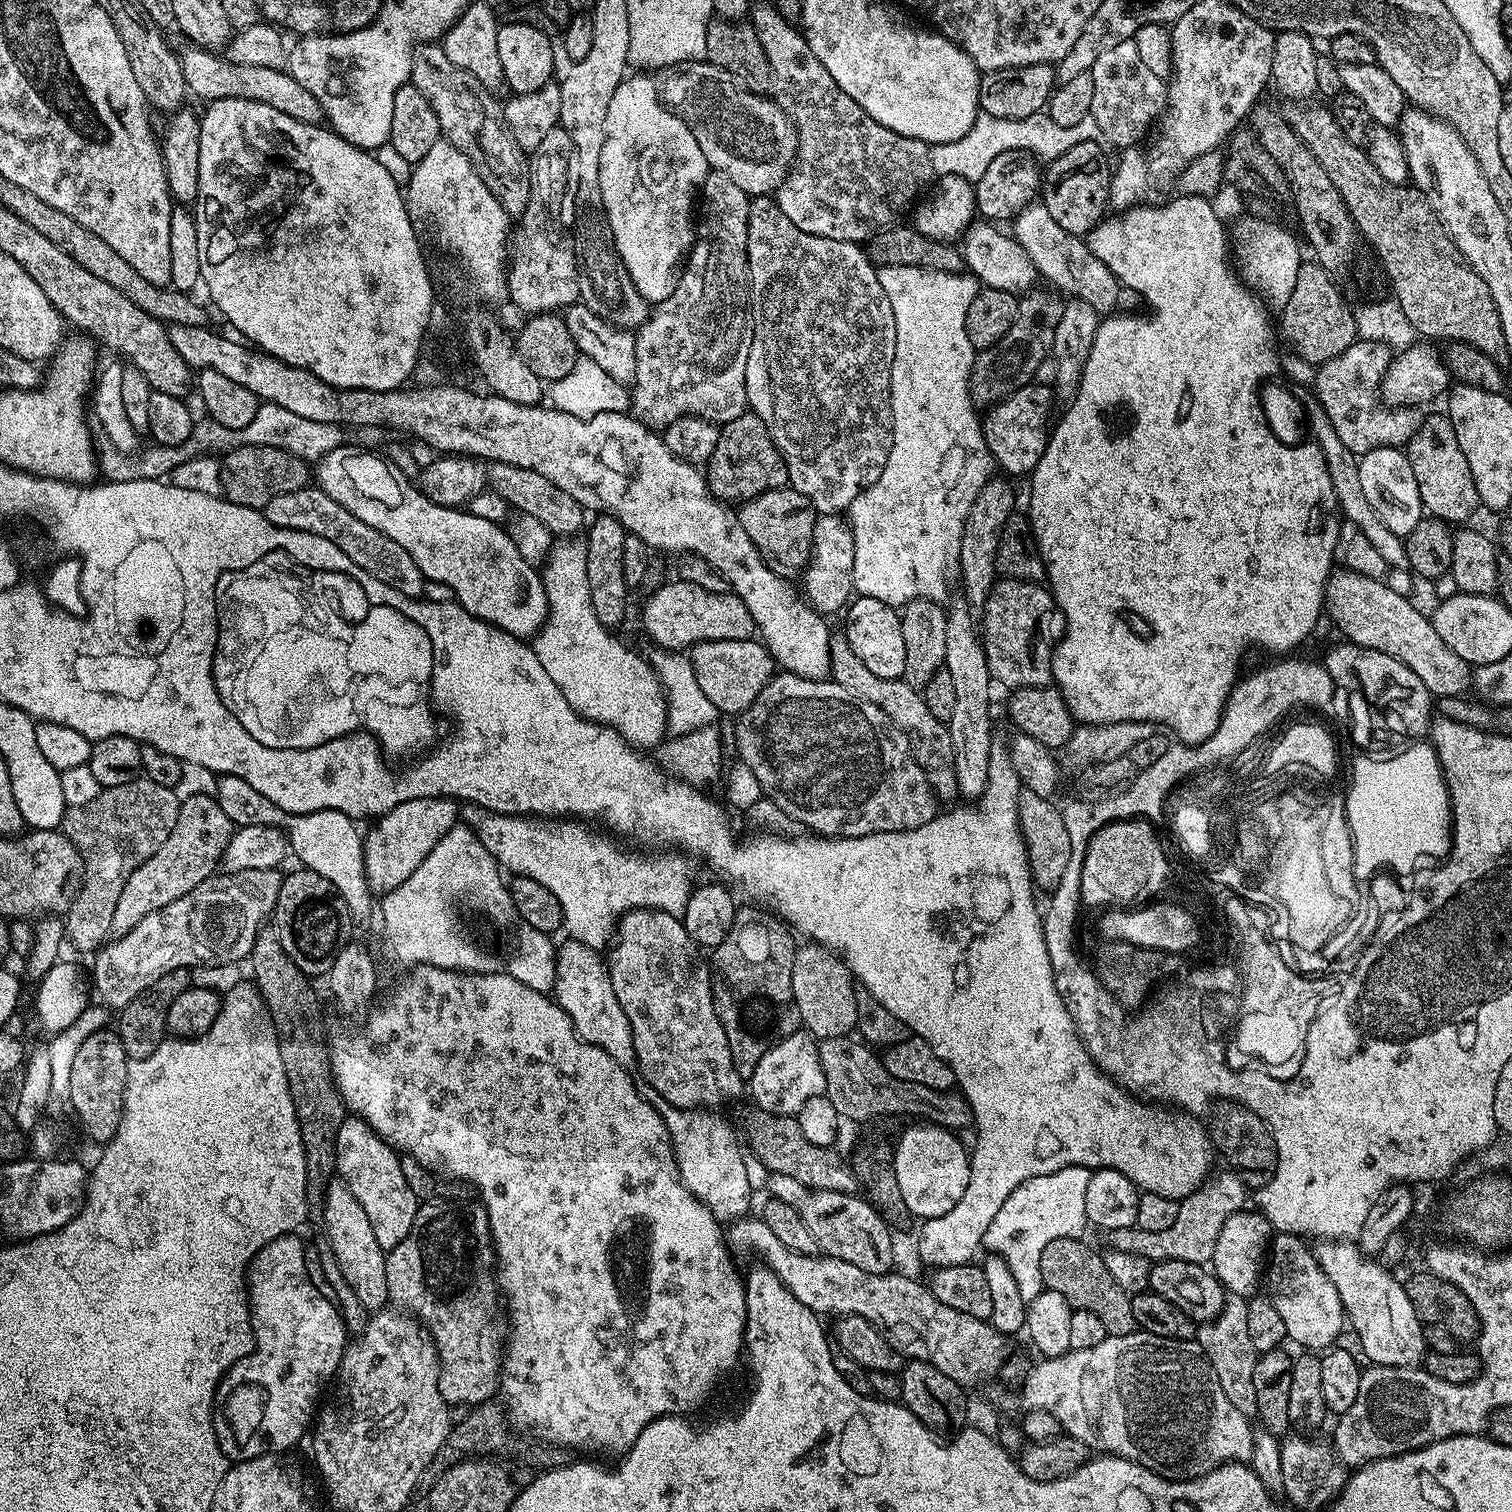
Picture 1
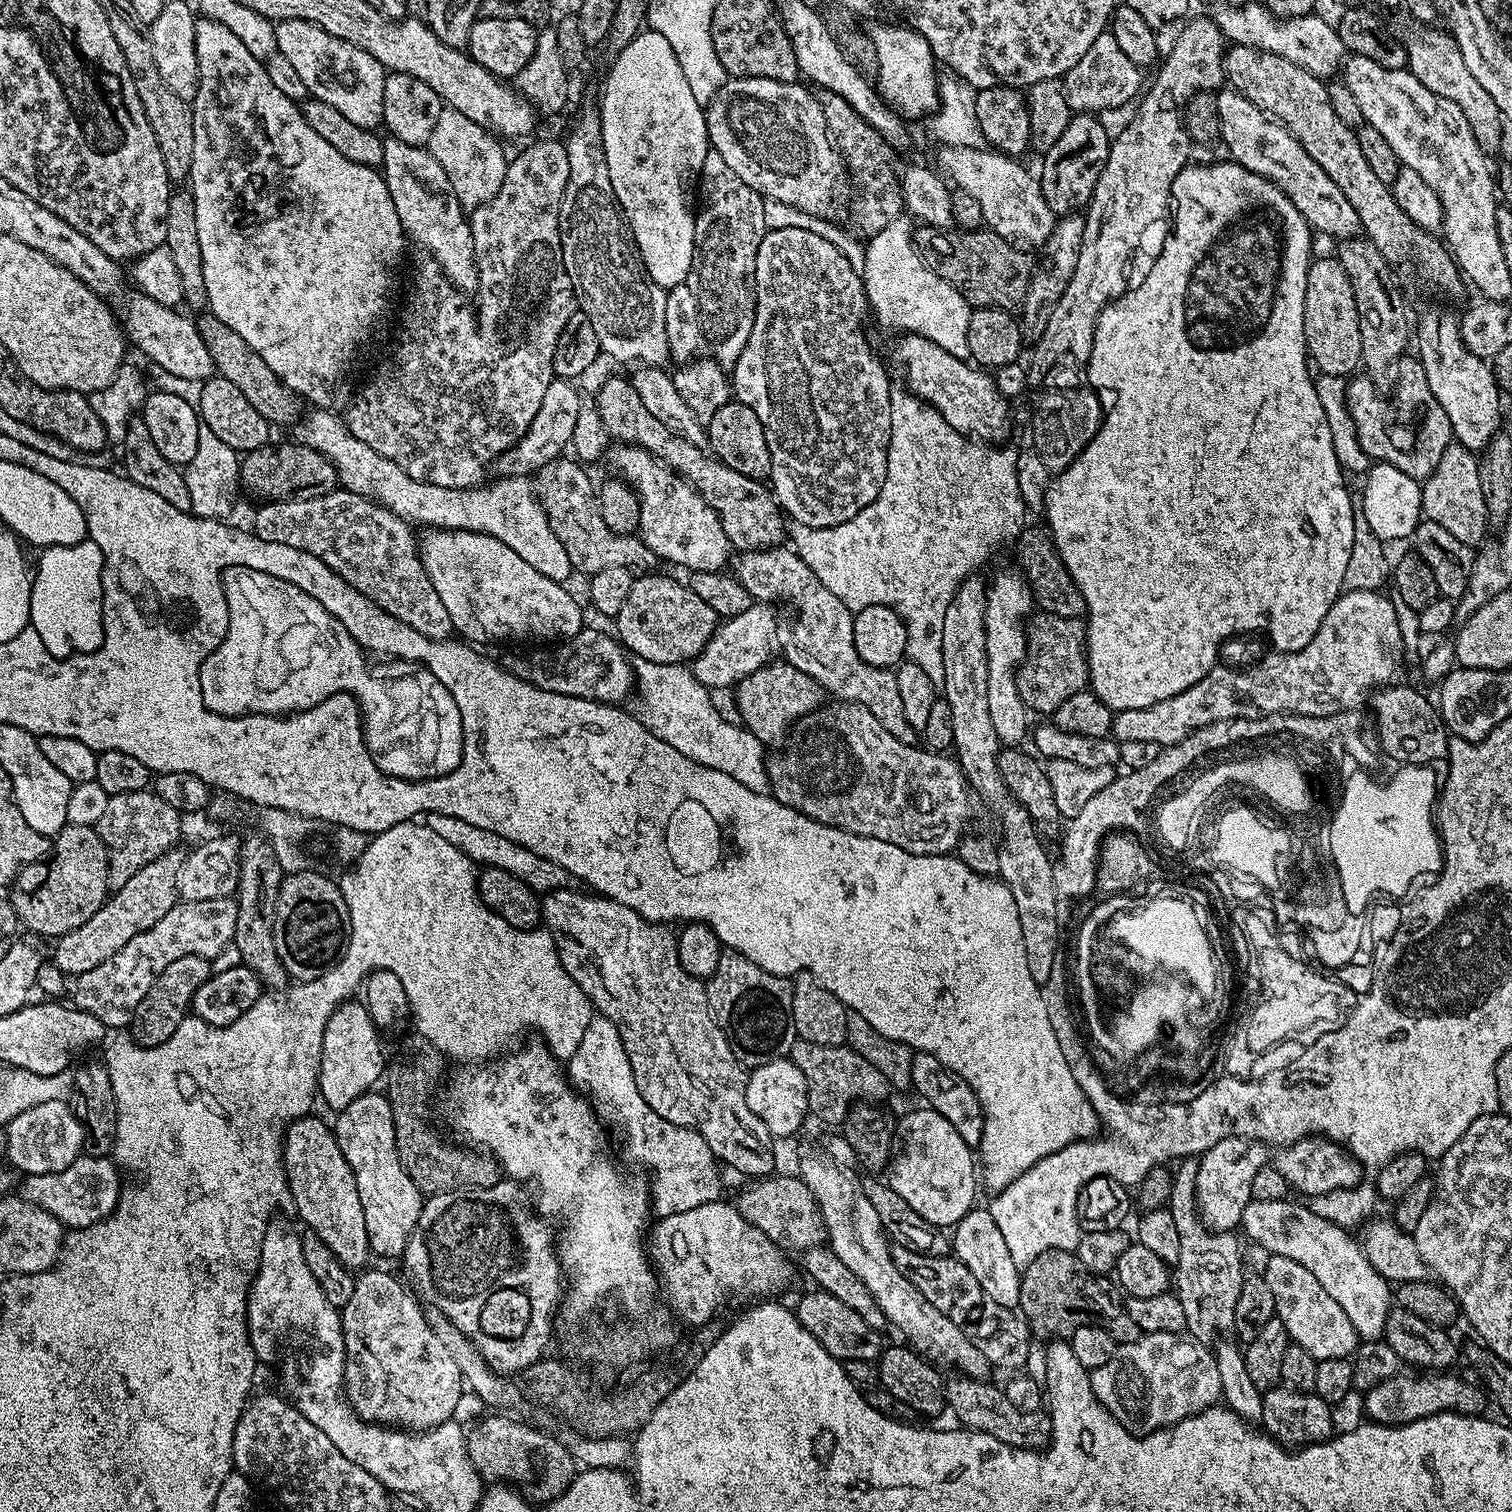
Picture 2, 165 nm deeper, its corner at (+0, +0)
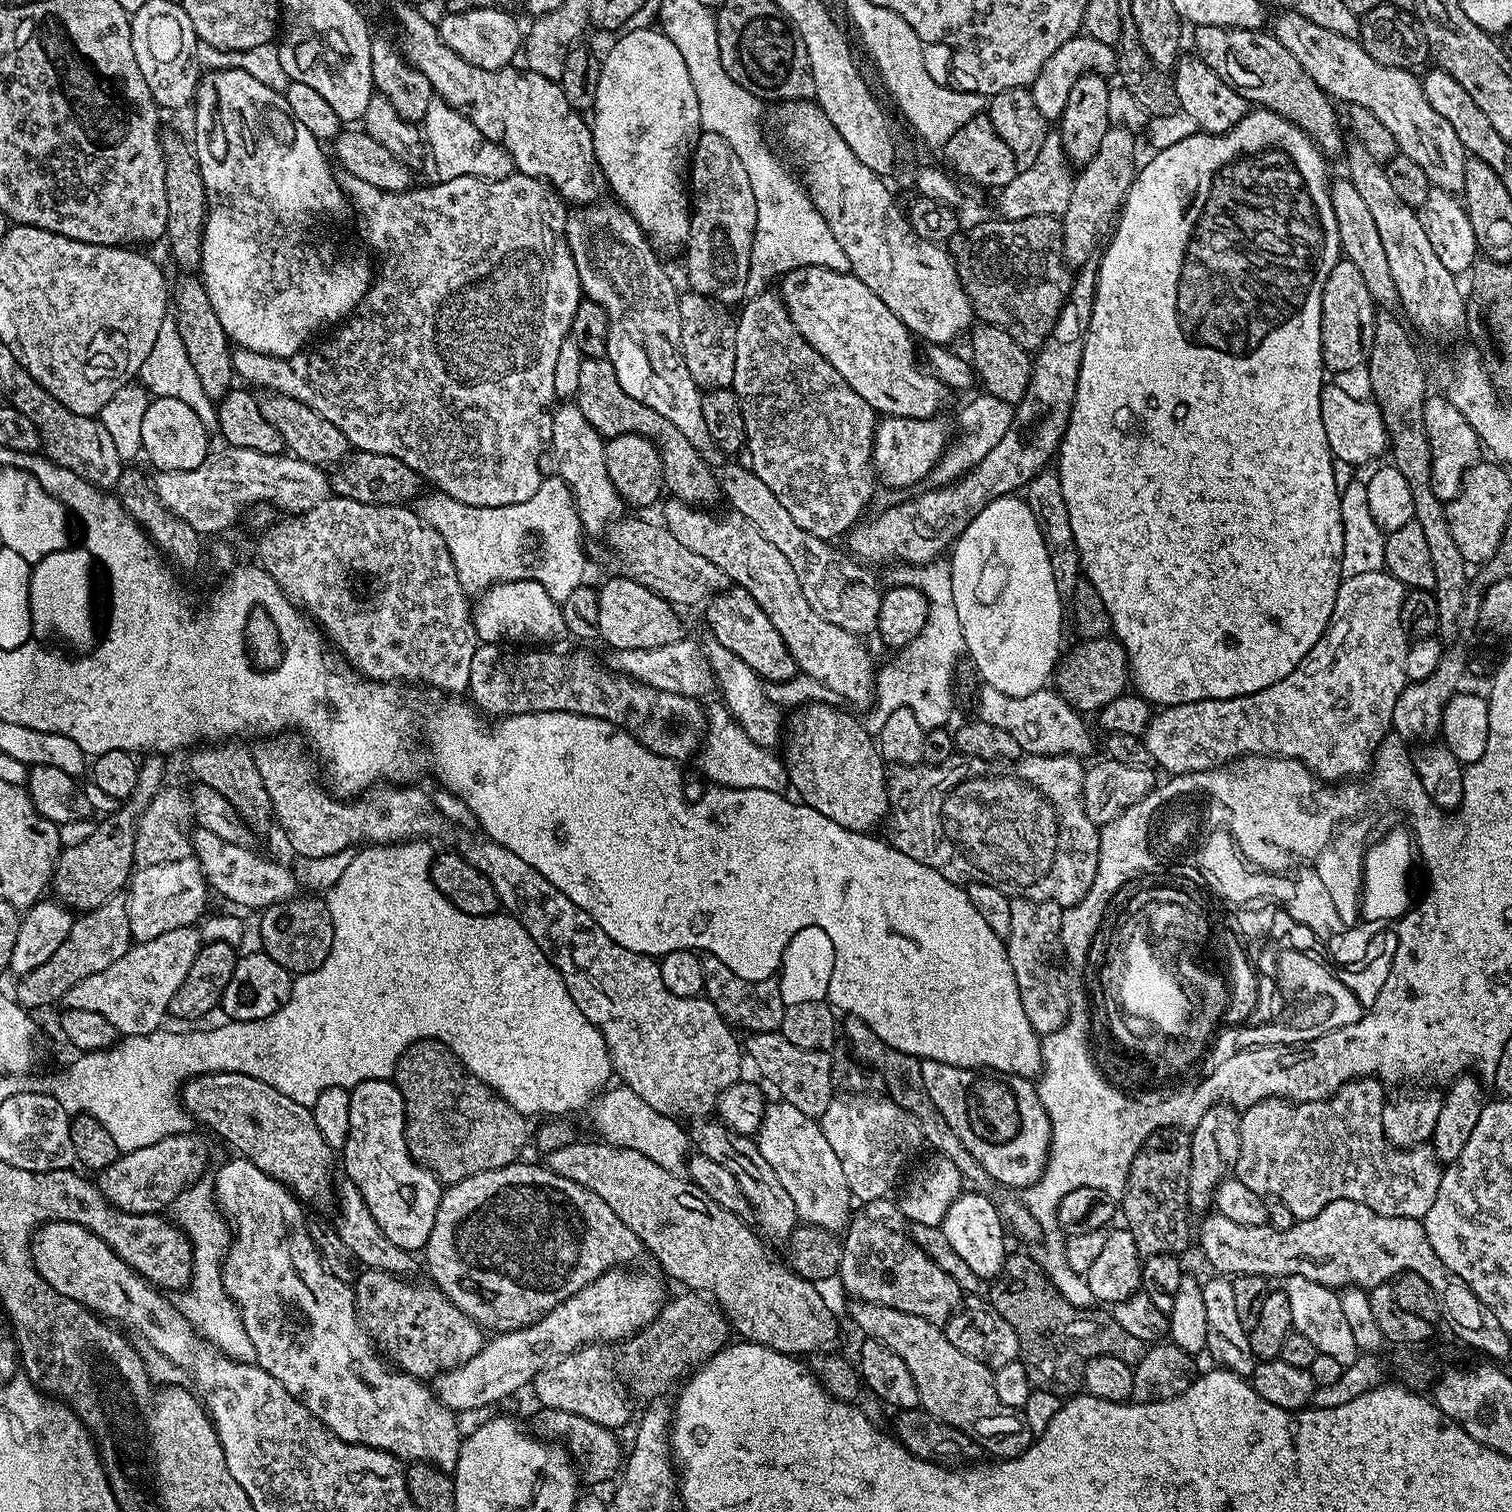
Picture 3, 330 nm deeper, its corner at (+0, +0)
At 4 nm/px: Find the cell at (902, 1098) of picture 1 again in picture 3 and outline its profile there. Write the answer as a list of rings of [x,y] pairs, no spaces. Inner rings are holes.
[[[753,1032],[745,1035],[742,1048],[752,1059],[752,1064],[780,1091],[779,1099],[790,1106],[796,1106],[802,1113],[819,1118],[827,1110],[834,1099],[832,1093],[832,1060],[827,1051],[806,1050],[791,1045],[780,1033]]]

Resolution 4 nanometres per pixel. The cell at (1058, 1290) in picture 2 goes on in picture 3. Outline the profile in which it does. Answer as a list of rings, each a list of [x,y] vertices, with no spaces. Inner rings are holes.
[[[1016,1252],[1005,1255],[1004,1268],[991,1281],[992,1300],[990,1306],[1014,1328],[1020,1347],[1019,1359],[1024,1361],[1026,1374],[1033,1389],[1049,1392],[1052,1396],[1067,1398],[1081,1391],[1084,1383],[1084,1362],[1091,1356],[1113,1356],[1122,1358],[1122,1362],[1137,1365],[1143,1358],[1146,1345],[1142,1338],[1134,1338],[1124,1327],[1114,1322],[1111,1311],[1100,1306],[1077,1306],[1067,1300],[1052,1285],[1051,1279],[1028,1256]]]

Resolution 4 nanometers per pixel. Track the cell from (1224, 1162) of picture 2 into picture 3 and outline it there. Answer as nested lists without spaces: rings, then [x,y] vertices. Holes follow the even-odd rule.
[[[1361,1078],[1344,1084],[1326,1100],[1297,1104],[1273,1098],[1260,1100],[1240,1115],[1240,1149],[1234,1161],[1234,1176],[1265,1198],[1277,1196],[1296,1220],[1314,1218],[1330,1202],[1353,1200],[1370,1206],[1383,1216],[1405,1216],[1420,1220],[1434,1206],[1442,1175],[1440,1159],[1431,1146],[1392,1147],[1383,1133],[1382,1114],[1386,1103],[1385,1085],[1375,1078]]]

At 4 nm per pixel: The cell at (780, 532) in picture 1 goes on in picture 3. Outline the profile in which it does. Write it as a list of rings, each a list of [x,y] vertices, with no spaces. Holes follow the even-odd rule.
[[[584,358],[579,361],[579,365],[578,390],[574,403],[582,410],[582,414],[586,414],[586,422],[590,422],[594,430],[598,430],[605,438],[621,436],[627,432],[648,437],[662,458],[665,489],[683,504],[712,506],[716,499],[721,499],[717,473],[708,469],[707,462],[700,457],[703,455],[686,438],[686,434],[682,434],[682,430],[674,426],[674,422],[662,418],[658,410],[650,410],[650,406],[638,402],[638,398],[630,398],[630,394],[626,394],[626,390],[618,386],[618,374],[607,358]]]

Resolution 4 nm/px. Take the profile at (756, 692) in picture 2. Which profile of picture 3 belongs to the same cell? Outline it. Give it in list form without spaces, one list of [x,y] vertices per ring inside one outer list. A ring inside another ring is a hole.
[[[809,703],[803,705],[799,710],[793,711],[790,716],[790,732],[792,728],[792,741],[788,745],[783,745],[784,752],[782,751],[782,759],[785,768],[788,769],[788,782],[791,791],[794,793],[803,803],[808,804],[814,810],[818,810],[818,814],[826,814],[826,818],[830,818],[830,822],[838,822],[838,826],[846,826],[846,830],[854,830],[855,832],[871,833],[875,824],[883,825],[885,823],[888,814],[888,782],[889,777],[884,776],[884,769],[886,769],[886,763],[883,757],[880,755],[880,750],[877,741],[874,739],[873,733],[869,732],[863,723],[858,719],[855,720],[848,712],[843,712],[840,708],[835,708],[835,703]]]

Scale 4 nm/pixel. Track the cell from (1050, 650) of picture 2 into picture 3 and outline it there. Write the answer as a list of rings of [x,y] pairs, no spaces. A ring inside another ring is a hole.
[[[1111,635],[1097,640],[1086,640],[1077,645],[1077,648],[1069,656],[1067,653],[1059,661],[1054,673],[1054,688],[1060,699],[1066,701],[1077,712],[1096,714],[1108,702],[1114,702],[1114,698],[1123,696],[1129,691],[1128,651],[1122,647],[1119,640]]]

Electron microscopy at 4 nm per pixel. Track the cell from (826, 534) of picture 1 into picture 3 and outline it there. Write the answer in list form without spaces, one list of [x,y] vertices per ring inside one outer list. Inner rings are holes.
[[[681,638],[666,646],[658,646],[650,650],[618,648],[611,655],[612,657],[606,661],[607,667],[611,671],[637,680],[640,684],[648,684],[659,692],[704,698],[704,695],[711,688],[713,691],[714,677],[711,668],[708,666],[705,653],[699,643],[695,644],[694,641],[687,640],[687,638]]]

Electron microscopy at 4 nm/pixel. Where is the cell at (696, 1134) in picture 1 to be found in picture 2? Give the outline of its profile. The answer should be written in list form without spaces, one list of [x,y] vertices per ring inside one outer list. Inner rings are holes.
[[[599,1014],[592,1018],[582,1042],[578,1042],[578,1050],[566,1061],[566,1075],[569,1084],[587,1097],[605,1125],[617,1124],[624,1131],[629,1158],[648,1168],[652,1175],[650,1208],[657,1217],[682,1214],[682,1210],[694,1210],[694,1206],[721,1199],[718,1161],[706,1138],[692,1128],[666,1122],[666,1118],[650,1110],[638,1090],[638,1082],[634,1082],[634,1070],[630,1070],[630,1058],[626,1058],[618,1028],[609,1019]]]

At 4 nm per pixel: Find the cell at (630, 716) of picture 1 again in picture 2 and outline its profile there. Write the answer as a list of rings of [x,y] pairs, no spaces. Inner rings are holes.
[[[637,659],[634,664],[634,688],[640,697],[636,700],[635,715],[662,742],[667,742],[669,746],[674,746],[674,750],[679,750],[686,758],[694,758],[702,766],[710,770],[722,770],[722,774],[730,774],[737,782],[742,782],[742,786],[754,790],[754,794],[769,794],[772,791],[770,778],[768,777],[768,766],[766,763],[766,748],[760,743],[754,734],[750,734],[748,729],[741,725],[730,725],[714,710],[711,705],[710,690],[698,678],[692,676],[691,667],[684,664],[659,664],[649,660]]]

